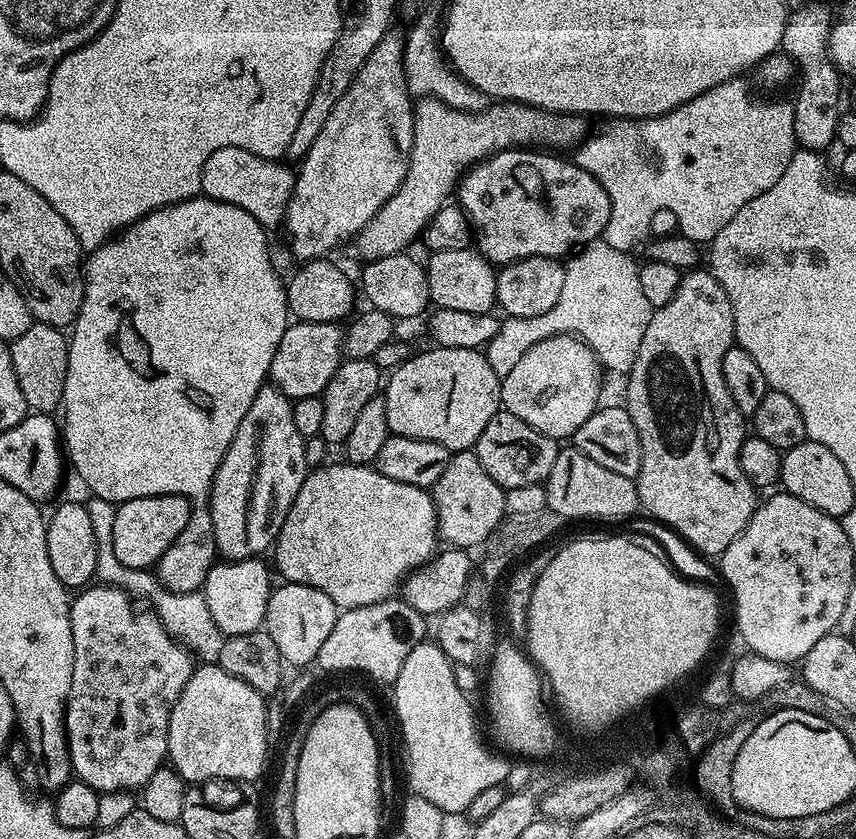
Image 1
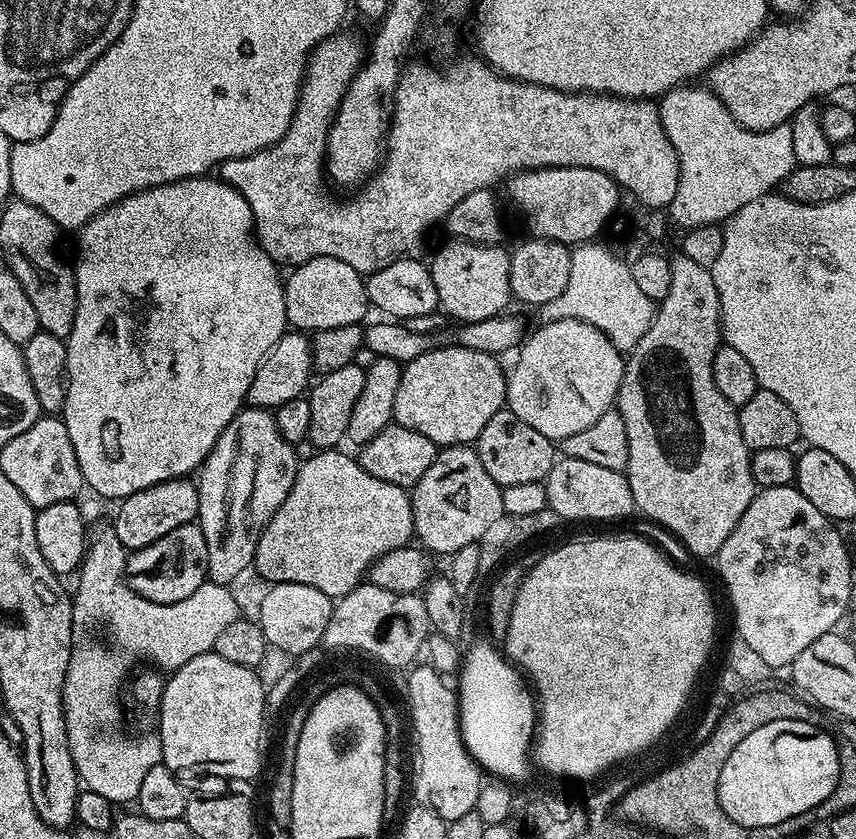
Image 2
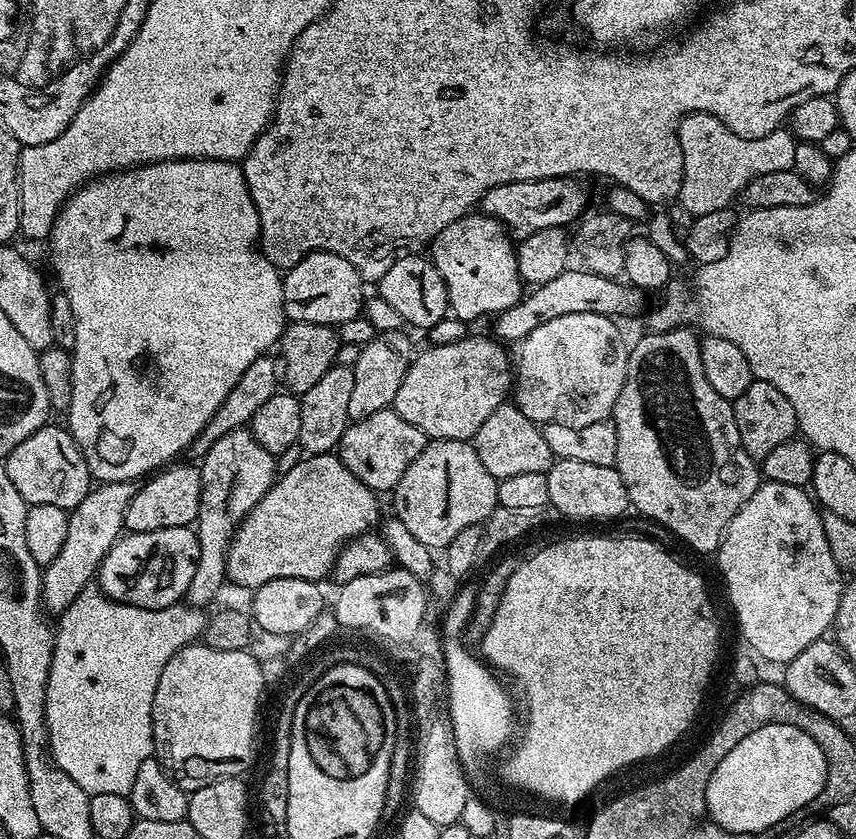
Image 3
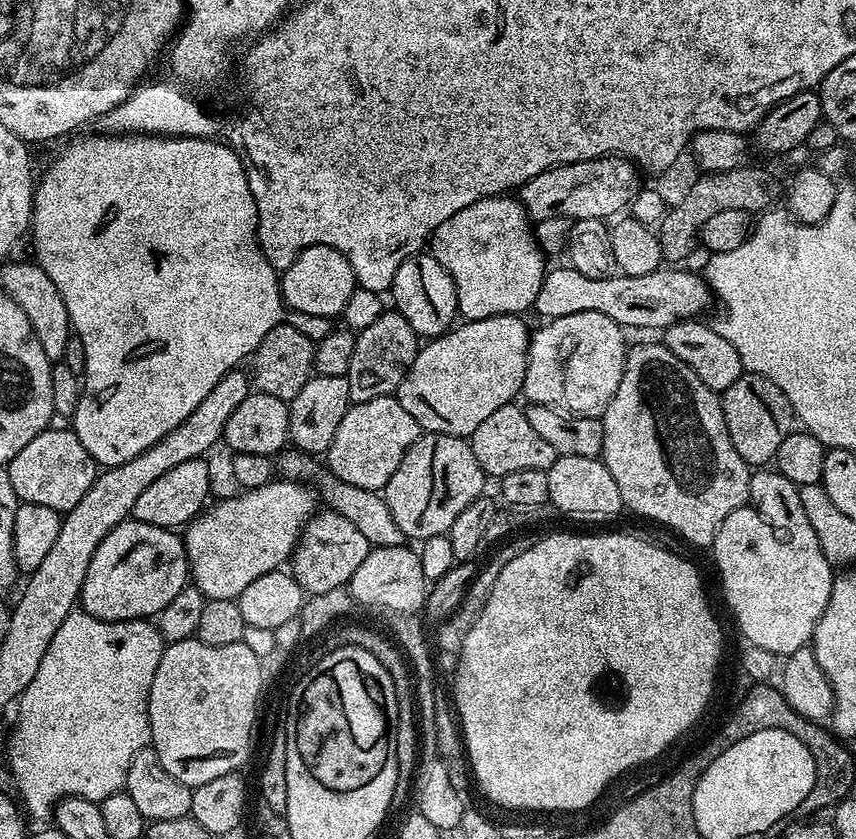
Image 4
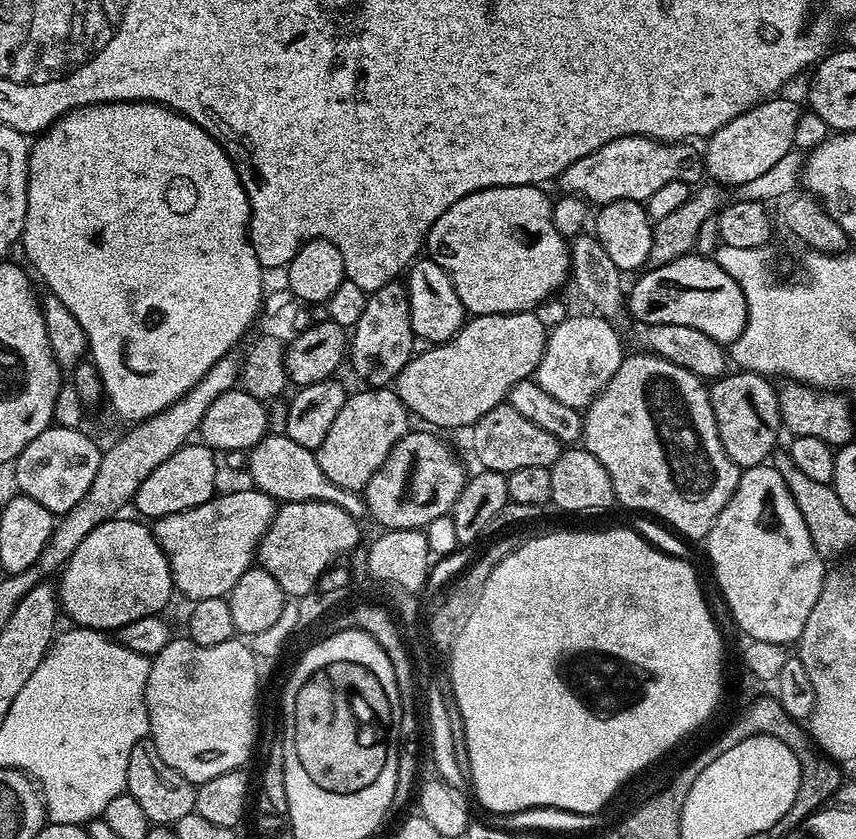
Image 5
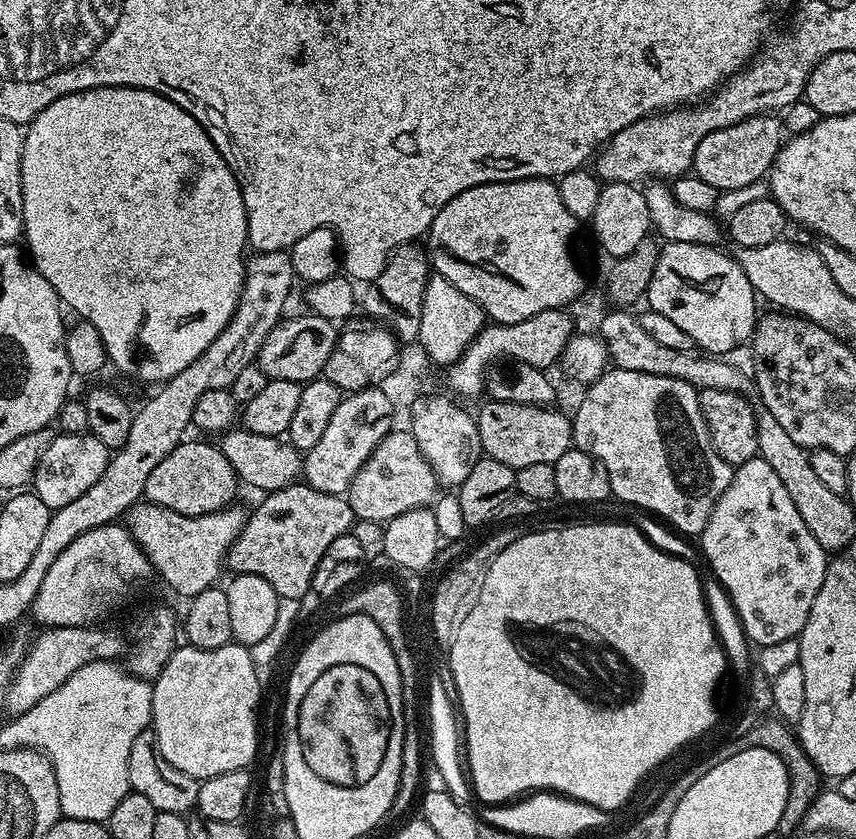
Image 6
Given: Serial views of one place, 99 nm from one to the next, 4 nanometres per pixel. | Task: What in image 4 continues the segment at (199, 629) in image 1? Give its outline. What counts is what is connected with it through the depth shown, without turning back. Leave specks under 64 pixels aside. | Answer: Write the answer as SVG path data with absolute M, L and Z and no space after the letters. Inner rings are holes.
M74 610L58 626L54 634L54 639L50 641L50 646L46 654L42 654L42 662L38 662L38 674L26 686L26 690L18 698L20 709L16 712L16 729L12 732L12 737L8 740L8 761L6 767L10 773L11 779L16 779L16 784L20 787L19 799L24 799L23 807L28 807L27 815L33 816L40 822L48 822L53 819L54 809L57 803L66 796L81 796L87 800L102 801L110 794L121 791L126 782L126 774L130 770L130 762L138 750L149 747L152 727L148 721L148 695L150 686L154 682L154 670L158 670L158 662L162 658L166 641L160 637L160 631L157 630L155 623L151 619L142 620L124 620L124 621L106 621L102 618L94 618L89 612L83 610Z

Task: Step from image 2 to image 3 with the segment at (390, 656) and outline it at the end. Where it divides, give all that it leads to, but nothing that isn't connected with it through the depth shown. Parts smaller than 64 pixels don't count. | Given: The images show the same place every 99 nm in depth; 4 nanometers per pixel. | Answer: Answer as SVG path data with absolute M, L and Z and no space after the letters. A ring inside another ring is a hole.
M399 566L387 572L375 572L354 578L339 585L334 613L341 629L357 628L363 634L382 634L392 636L395 643L409 643L418 632L423 612L430 601L429 593L421 577L410 574Z

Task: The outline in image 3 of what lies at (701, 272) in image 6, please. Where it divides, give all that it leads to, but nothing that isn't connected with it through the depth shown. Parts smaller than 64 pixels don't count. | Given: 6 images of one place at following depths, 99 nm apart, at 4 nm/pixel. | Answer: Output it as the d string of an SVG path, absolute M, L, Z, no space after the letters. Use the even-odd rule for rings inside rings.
M576 266L569 267L568 271L558 274L558 278L554 278L551 282L535 285L529 292L532 292L529 296L528 293L521 295L520 301L510 306L510 310L499 313L495 317L495 339L505 345L512 346L512 343L515 345L517 342L524 341L532 330L545 325L550 319L561 318L563 315L593 312L619 318L618 316L632 316L635 312L645 311L644 297L646 296L641 289L635 288L623 279L599 276Z

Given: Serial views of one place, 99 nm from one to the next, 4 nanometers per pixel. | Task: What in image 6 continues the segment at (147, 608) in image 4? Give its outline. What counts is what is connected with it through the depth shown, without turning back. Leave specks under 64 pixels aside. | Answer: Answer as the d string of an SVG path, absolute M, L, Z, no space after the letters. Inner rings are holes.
M113 522L106 526L98 526L94 530L86 530L86 534L82 534L78 538L74 538L74 542L70 542L70 546L66 546L66 550L62 550L62 554L58 554L58 559L52 563L50 570L46 570L46 579L42 582L42 587L38 589L38 598L34 598L30 609L30 616L40 623L40 626L51 626L53 628L83 628L85 626L96 626L101 623L103 616L108 616L112 612L112 608L116 607L134 588L144 583L146 578L151 577L151 564L145 556L145 552L138 546L133 538L131 531L121 523Z

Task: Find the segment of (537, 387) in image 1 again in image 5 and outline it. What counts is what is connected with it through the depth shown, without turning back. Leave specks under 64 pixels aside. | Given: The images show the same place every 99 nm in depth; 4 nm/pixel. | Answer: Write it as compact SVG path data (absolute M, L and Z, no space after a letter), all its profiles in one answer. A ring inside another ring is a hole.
M597 314L572 316L549 331L535 380L551 397L566 406L585 409L609 384L624 357L615 325Z

